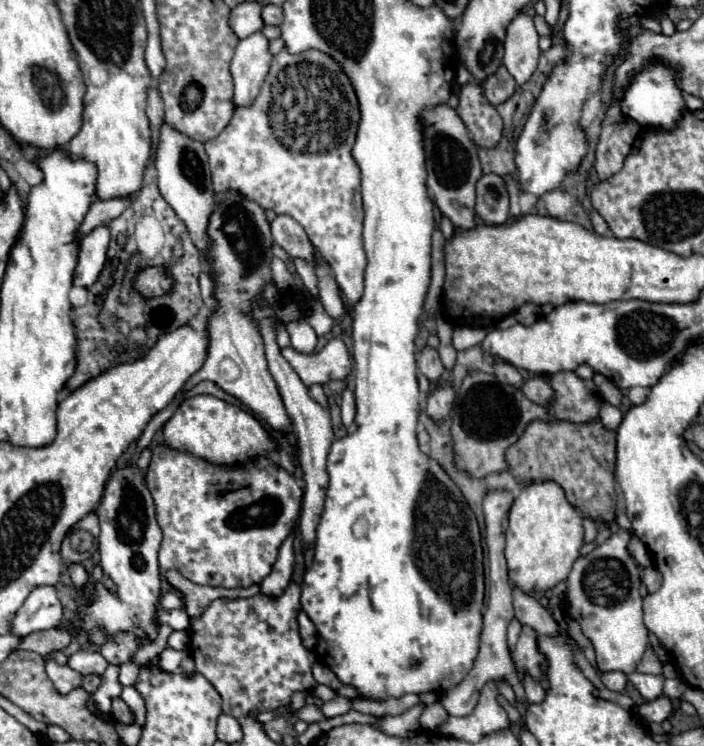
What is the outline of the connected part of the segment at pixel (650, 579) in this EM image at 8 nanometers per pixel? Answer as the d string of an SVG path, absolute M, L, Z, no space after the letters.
M644 568L642 582L646 584L648 592L656 592L656 590L660 588L660 582L662 582L662 578L660 578L660 572L658 572L658 570L654 570L654 568Z

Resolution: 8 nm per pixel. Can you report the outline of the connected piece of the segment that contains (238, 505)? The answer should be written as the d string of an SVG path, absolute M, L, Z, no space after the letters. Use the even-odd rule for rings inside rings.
M162 444L156 446L156 452L152 450L146 484L150 492L154 488L156 520L164 532L164 540L160 546L160 568L162 570L176 568L182 576L186 576L194 584L224 586L224 588L248 588L252 584L260 584L270 574L280 544L288 538L300 516L300 504L302 504L300 482L294 480L292 474L280 470L266 456L258 456L244 464L218 466L210 464L208 460L196 458L188 452L180 452Z

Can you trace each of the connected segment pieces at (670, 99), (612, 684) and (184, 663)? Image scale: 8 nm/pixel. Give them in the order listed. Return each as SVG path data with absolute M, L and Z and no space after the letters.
M652 62L648 68L644 68L634 78L630 88L626 88L622 100L622 112L628 118L636 120L640 126L652 126L652 128L674 128L684 110L686 106L682 100L682 92L676 84L676 70L672 70L662 62Z
M606 672L602 676L602 684L612 692L622 692L628 682L626 682L626 674L622 672Z
M166 648L166 650L162 650L158 660L160 660L158 666L166 672L174 672L174 674L192 674L194 672L192 654L188 650Z

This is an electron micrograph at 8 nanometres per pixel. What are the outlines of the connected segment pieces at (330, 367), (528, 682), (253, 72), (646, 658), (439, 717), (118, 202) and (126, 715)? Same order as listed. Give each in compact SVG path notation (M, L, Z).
M332 338L316 354L300 354L292 348L282 348L282 356L298 372L306 386L326 384L330 380L346 380L352 372L352 358L340 338Z
M530 676L524 678L524 690L526 690L526 698L528 698L530 704L540 704L544 700L542 686L536 680L532 680Z
M256 32L238 42L232 58L234 76L234 104L248 106L260 94L260 88L270 70L272 54L268 52L268 38Z
M648 648L636 668L636 672L642 672L642 674L662 674L662 664L658 660L658 656L652 652L652 648Z
M440 702L428 706L424 712L422 712L422 728L424 730L434 730L436 726L444 724L448 718L448 712L444 710L444 706Z
M114 198L114 200L94 200L88 214L84 216L84 222L78 228L78 240L82 240L86 234L90 234L94 228L108 224L116 216L120 216L126 208L126 198Z
M116 698L116 700L112 702L112 712L110 712L110 716L112 716L114 722L122 722L122 724L132 724L132 722L134 722L132 712L128 710L128 706L126 706L120 698Z

